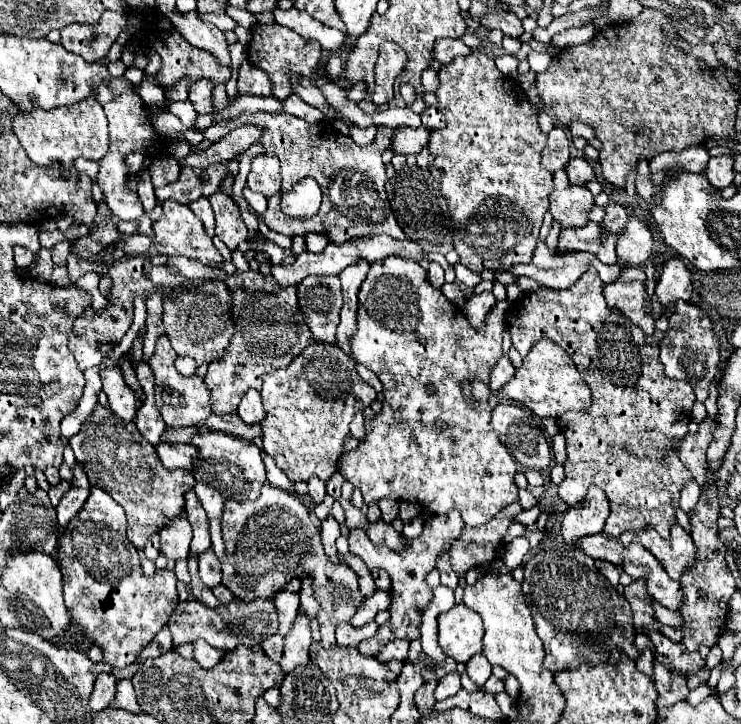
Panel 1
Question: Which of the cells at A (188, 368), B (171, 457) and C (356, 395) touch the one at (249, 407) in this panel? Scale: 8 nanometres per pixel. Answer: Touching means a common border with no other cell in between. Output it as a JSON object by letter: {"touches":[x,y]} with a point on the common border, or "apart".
{"A":"apart","B":"apart","C":{"touches":[263,407]}}

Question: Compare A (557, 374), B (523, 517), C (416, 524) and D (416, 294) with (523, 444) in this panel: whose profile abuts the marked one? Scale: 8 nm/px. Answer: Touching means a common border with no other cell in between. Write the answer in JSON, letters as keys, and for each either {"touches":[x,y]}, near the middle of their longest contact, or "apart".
{"A":{"touches":[525,406]},"B":"apart","C":"apart","D":{"touches":[502,442]}}

